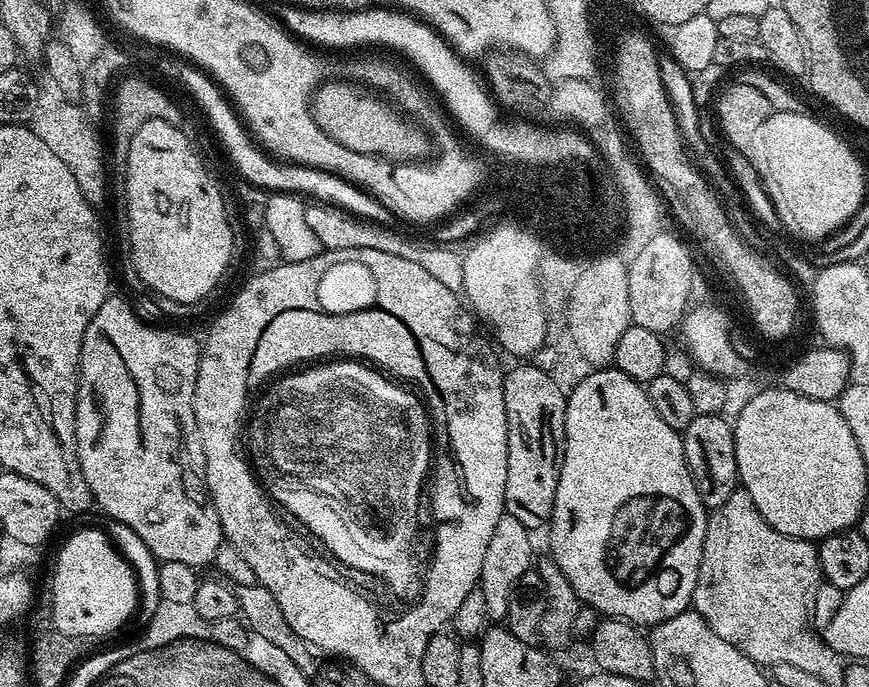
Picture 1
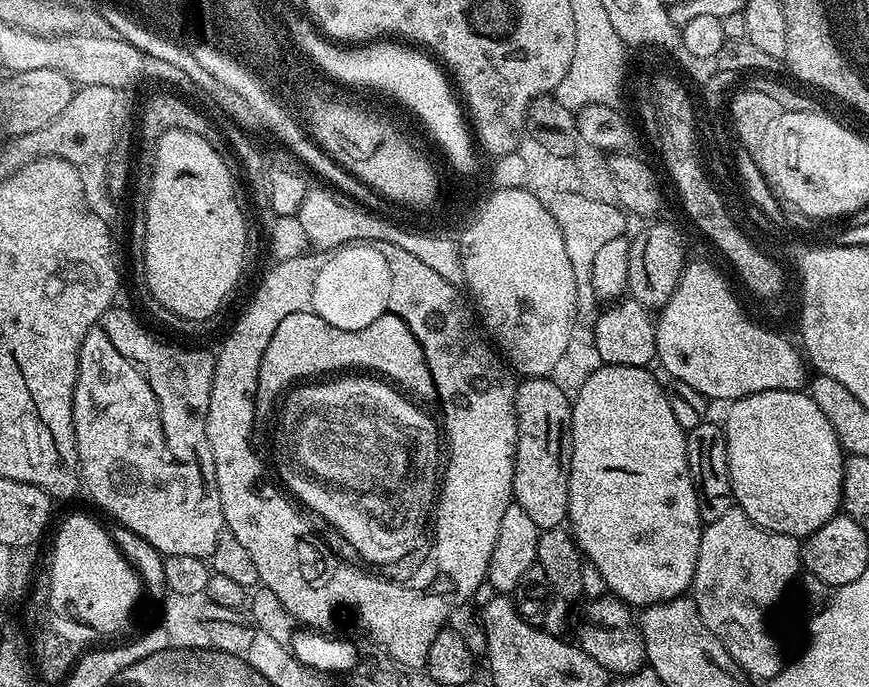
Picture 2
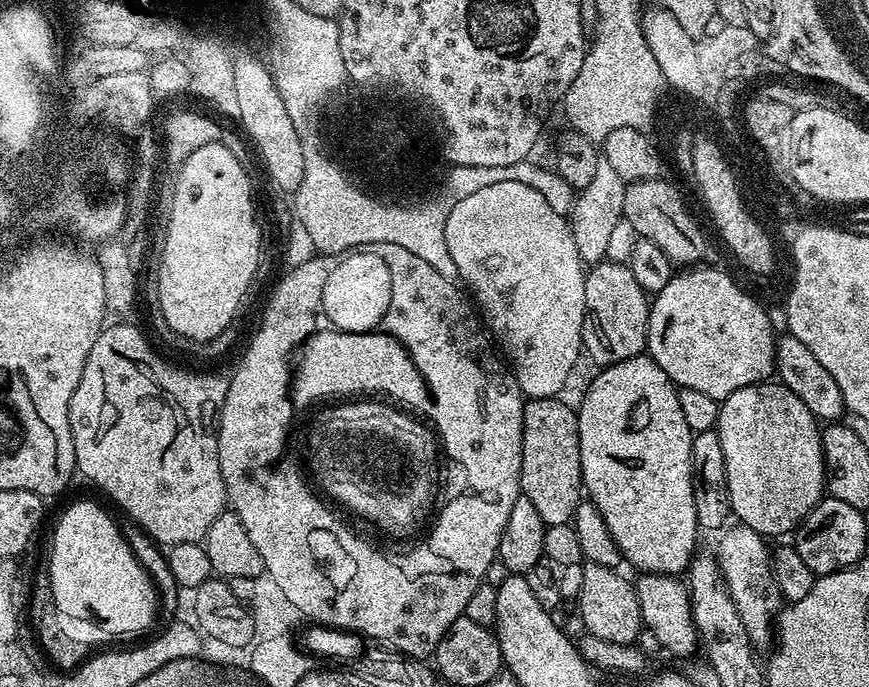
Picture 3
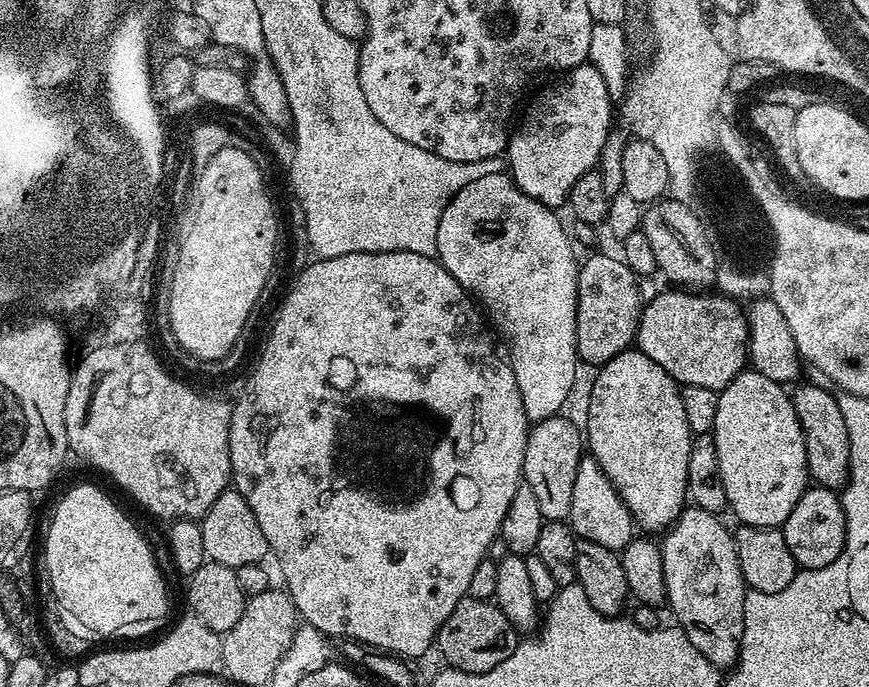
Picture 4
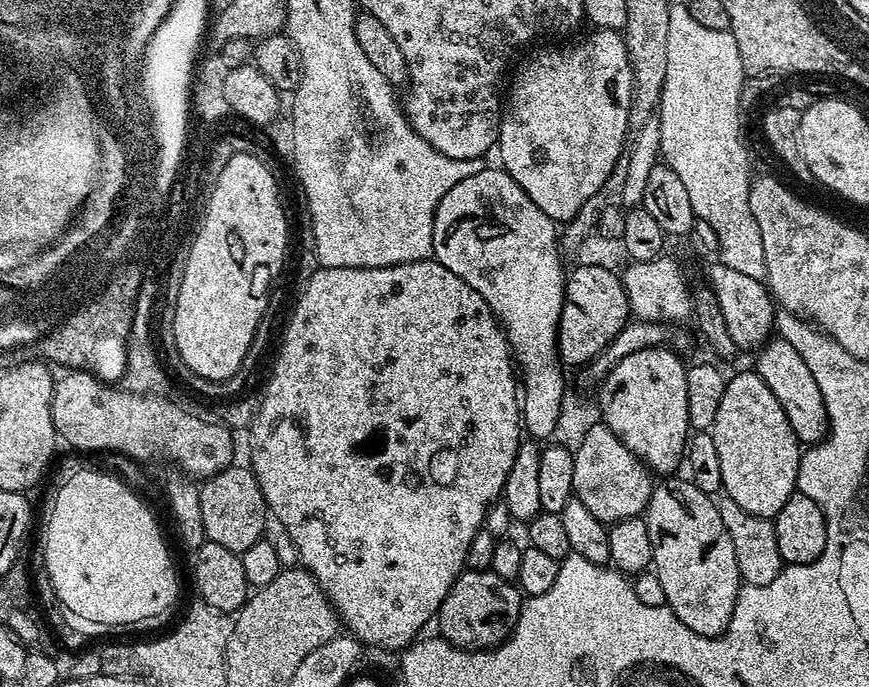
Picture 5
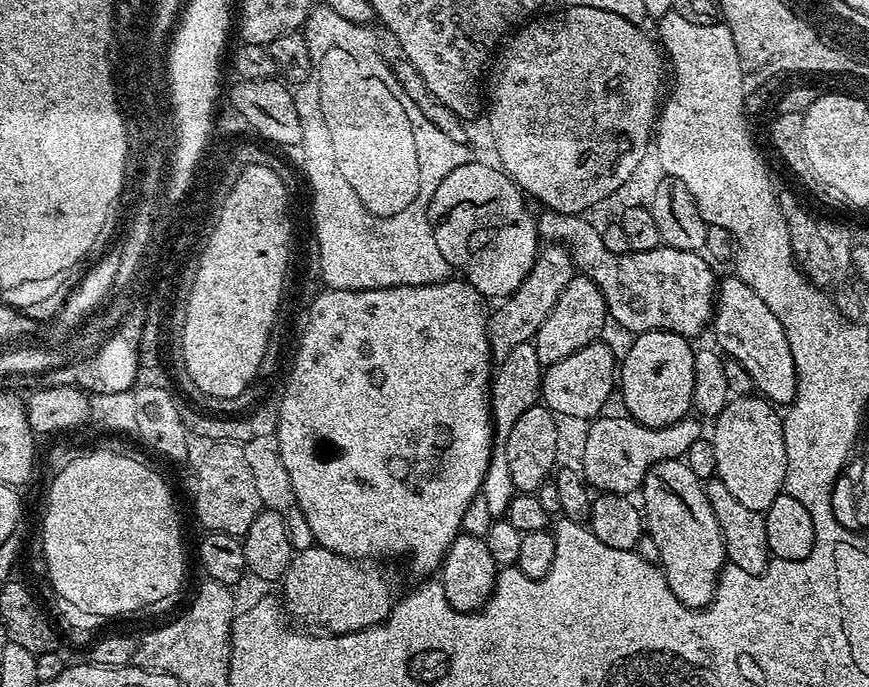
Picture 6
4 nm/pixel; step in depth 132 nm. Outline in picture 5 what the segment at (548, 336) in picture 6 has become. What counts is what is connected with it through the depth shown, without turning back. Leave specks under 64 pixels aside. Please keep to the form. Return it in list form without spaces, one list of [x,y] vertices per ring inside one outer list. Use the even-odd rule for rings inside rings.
[[[580,265],[567,273],[564,281],[564,305],[560,315],[560,325],[558,326],[558,350],[560,351],[561,365],[581,364],[587,366],[592,363],[594,357],[602,354],[610,342],[624,329],[624,325],[629,323],[630,313],[628,311],[628,299],[624,289],[624,281],[615,271],[603,268],[600,265]]]

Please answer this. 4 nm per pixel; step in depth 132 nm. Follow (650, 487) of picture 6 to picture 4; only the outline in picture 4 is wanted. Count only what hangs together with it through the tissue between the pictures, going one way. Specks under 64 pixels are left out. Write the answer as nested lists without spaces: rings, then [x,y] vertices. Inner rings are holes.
[[[695,506],[685,507],[672,527],[663,533],[660,553],[662,570],[666,578],[666,604],[676,615],[675,623],[694,642],[698,654],[711,662],[712,667],[727,670],[740,656],[742,626],[744,625],[744,593],[746,585],[742,566],[738,562],[735,535],[720,521],[715,512],[707,512]]]

